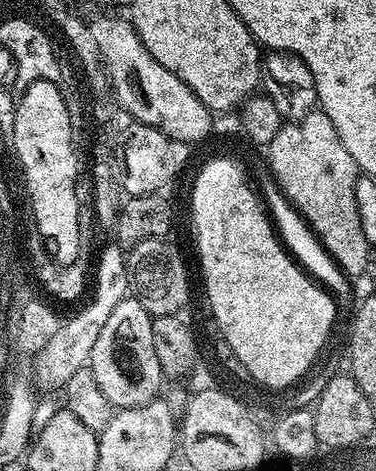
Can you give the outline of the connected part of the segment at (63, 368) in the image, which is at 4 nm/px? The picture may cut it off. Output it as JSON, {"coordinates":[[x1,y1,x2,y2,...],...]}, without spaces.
{"coordinates":[[111,241,100,253,96,267,96,281,94,283,94,297,74,317,64,320,57,326,52,337,33,354,32,367,34,369,33,384,44,389,43,392,51,393,62,388,68,383,73,373,87,366,90,353,96,343,100,331,104,329,105,322,112,315,113,309,122,299,127,298,130,288,130,279,127,277,126,253,121,244]]}

